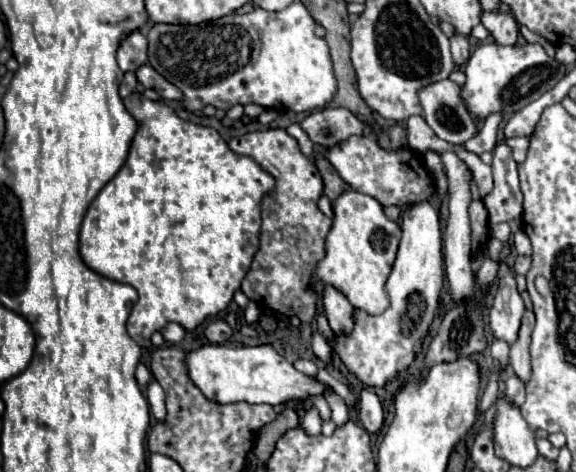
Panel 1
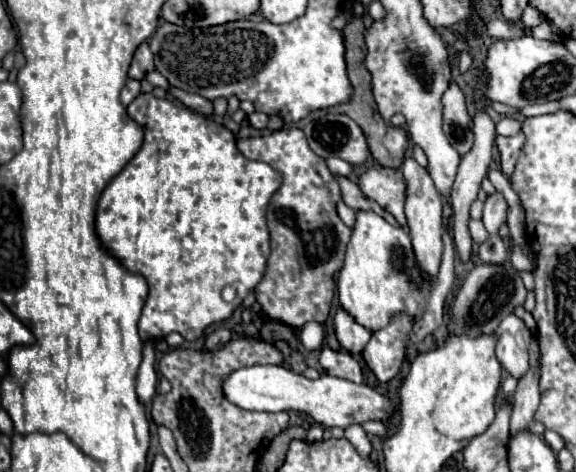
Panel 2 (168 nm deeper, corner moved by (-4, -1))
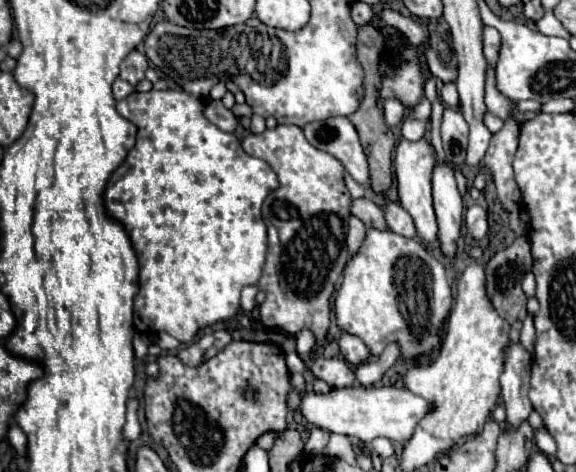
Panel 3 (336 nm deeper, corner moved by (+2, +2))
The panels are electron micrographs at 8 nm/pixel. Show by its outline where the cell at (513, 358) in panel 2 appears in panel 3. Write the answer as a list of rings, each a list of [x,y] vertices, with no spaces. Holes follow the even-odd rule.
[[[520,342],[506,346],[504,372],[500,376],[502,402],[506,404],[506,424],[518,426],[534,410],[528,400],[528,380],[532,356]]]

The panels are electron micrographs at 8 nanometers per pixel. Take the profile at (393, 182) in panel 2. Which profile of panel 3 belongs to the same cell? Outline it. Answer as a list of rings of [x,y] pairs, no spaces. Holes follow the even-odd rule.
[[[386,200],[384,206],[384,218],[388,222],[388,228],[396,234],[404,234],[406,238],[414,238],[416,230],[414,230],[414,222],[410,218],[410,214],[394,200]]]

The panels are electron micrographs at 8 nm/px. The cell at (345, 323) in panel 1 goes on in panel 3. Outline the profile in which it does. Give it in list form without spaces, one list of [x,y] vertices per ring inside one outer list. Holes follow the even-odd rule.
[[[342,332],[342,334],[340,334],[338,346],[340,346],[342,358],[344,358],[348,364],[352,364],[352,366],[358,366],[360,362],[366,362],[366,358],[370,356],[366,344],[364,344],[358,336],[348,334],[348,332]]]

